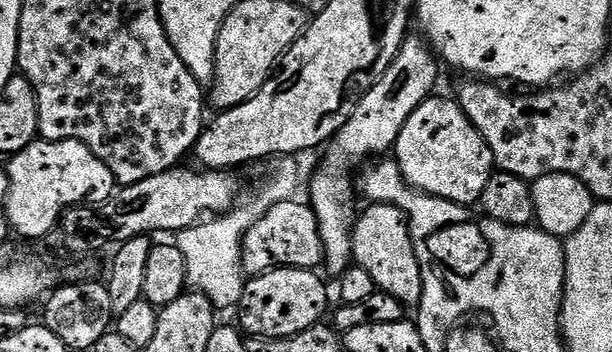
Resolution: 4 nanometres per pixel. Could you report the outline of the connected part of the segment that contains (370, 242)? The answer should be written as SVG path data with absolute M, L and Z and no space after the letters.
M385 202L365 205L352 228L352 257L355 265L366 268L377 290L394 296L406 308L419 307L422 300L422 272L410 236L408 215Z

